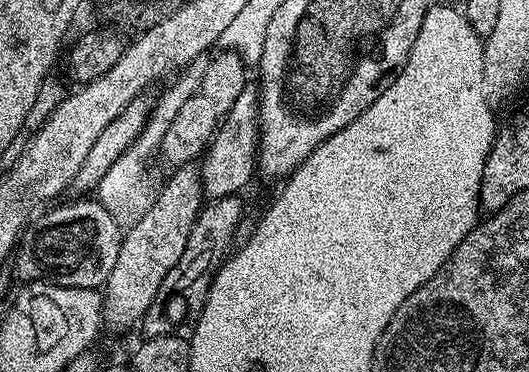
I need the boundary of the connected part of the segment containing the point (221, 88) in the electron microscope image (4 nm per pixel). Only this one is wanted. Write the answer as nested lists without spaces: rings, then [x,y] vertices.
[[[222,50],[214,61],[206,64],[200,86],[188,98],[188,102],[180,106],[176,118],[172,118],[166,126],[160,156],[163,156],[170,166],[189,164],[205,151],[219,123],[226,117],[228,110],[232,110],[232,102],[236,102],[236,98],[240,98],[242,91],[248,87],[246,71],[247,63],[237,52],[231,50]]]

